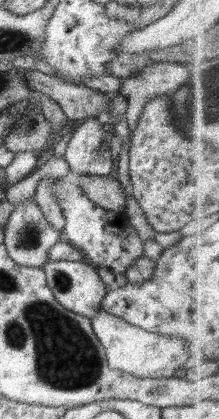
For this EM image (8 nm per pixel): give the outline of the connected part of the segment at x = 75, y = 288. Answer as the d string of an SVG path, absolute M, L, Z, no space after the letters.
M52 261L42 267L54 298L73 313L93 319L108 289L88 261Z

